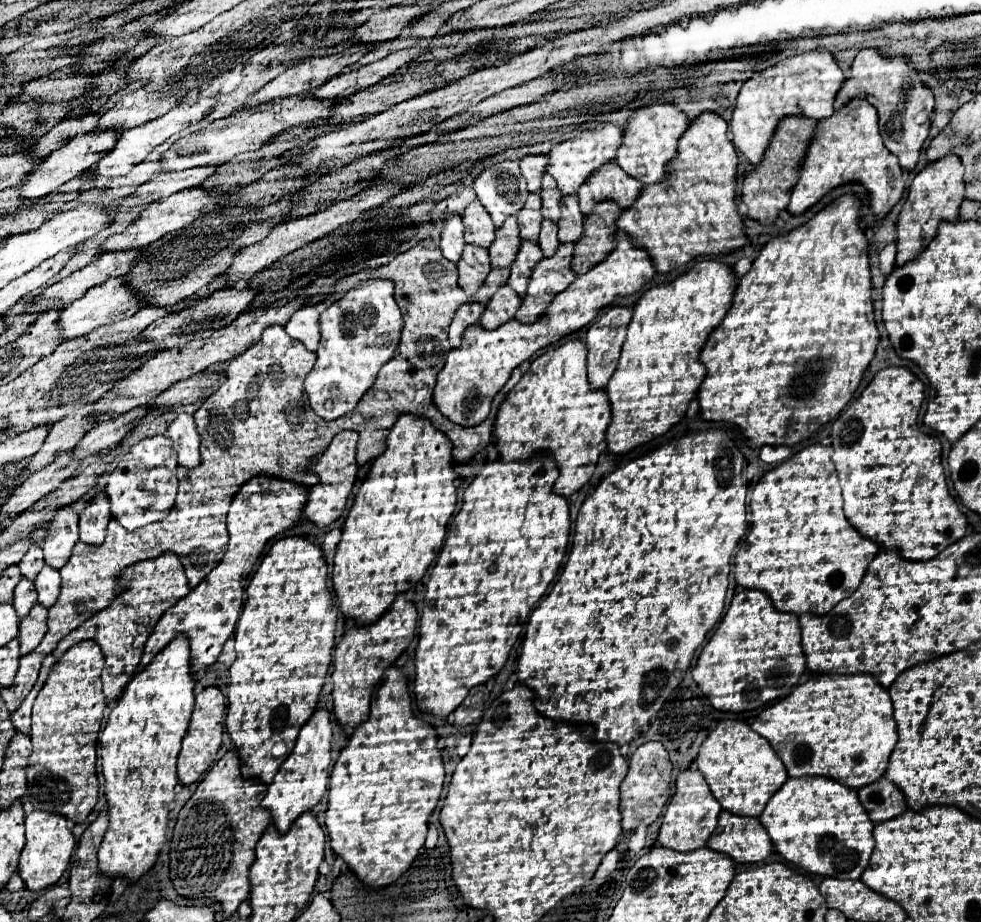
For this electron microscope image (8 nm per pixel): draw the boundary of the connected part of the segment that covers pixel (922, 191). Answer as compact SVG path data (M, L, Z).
M947 155L947 159L939 159L939 163L929 163L913 181L909 189L909 197L903 205L903 211L897 221L897 267L903 267L907 261L913 261L923 247L931 243L937 235L939 223L957 221L959 207L963 203L963 165L957 155Z

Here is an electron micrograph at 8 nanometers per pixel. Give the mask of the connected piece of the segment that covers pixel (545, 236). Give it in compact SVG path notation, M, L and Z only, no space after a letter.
M543 221L541 235L539 235L539 247L543 249L545 257L555 255L557 247L559 247L559 239L557 239L557 225L555 225L555 223L547 223L547 221Z

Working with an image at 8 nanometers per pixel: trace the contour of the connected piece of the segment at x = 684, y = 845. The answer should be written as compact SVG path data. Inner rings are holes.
M687 769L683 773L679 773L679 777L675 781L675 795L671 797L667 811L663 815L663 825L661 825L657 843L661 847L681 851L681 853L701 849L707 845L707 839L715 831L719 813L721 813L719 801L711 795L703 775L697 769Z

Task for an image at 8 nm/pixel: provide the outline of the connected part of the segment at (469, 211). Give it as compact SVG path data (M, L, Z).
M475 201L465 209L463 215L465 225L465 241L483 249L489 249L495 239L495 225L491 223L491 217L487 215L485 207Z

